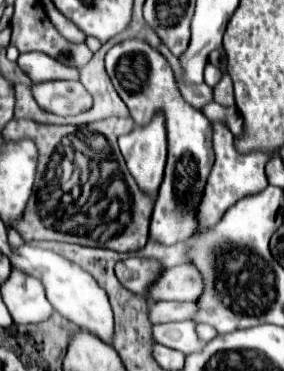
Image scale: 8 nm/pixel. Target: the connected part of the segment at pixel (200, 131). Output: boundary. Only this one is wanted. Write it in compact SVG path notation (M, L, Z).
M132 38L110 48L106 54L106 72L118 96L128 106L130 116L134 118L136 124L140 126L148 124L154 112L164 112L166 116L168 162L154 204L154 214L150 222L150 240L164 246L186 242L198 230L196 214L214 162L212 128L210 128L212 124L200 110L196 110L184 100L178 92L174 72L168 60L144 40Z

